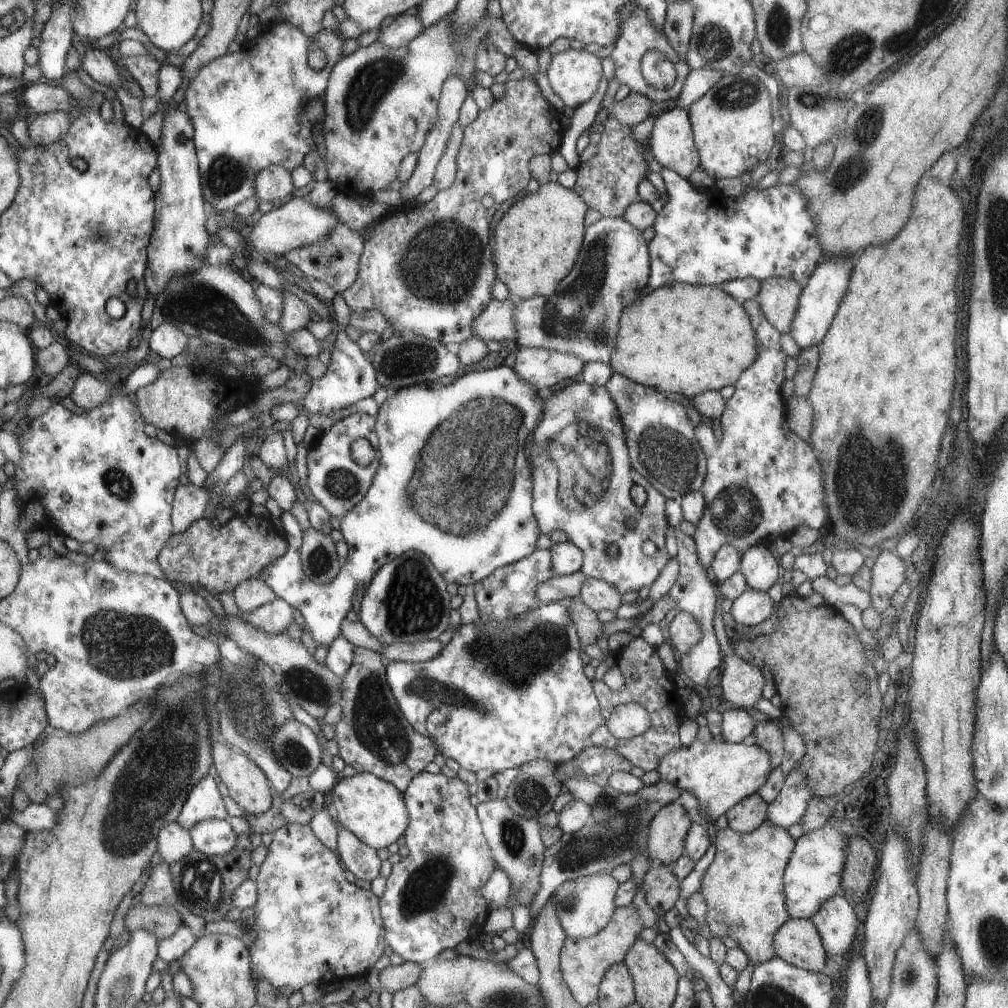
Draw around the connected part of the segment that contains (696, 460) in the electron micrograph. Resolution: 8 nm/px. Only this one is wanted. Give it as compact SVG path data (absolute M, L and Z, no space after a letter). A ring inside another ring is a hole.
M614 373L605 387L621 413L629 457L638 474L649 479L667 500L680 500L688 493L702 490L708 476L708 456L704 456L704 447L694 436L694 424L686 408L677 401L668 400L662 391L634 382L620 373Z

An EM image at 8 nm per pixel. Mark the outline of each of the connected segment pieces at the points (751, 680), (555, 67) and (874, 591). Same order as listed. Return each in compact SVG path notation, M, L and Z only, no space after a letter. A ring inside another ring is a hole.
M715 612L713 625L722 652L724 652L725 672L722 672L720 684L726 701L737 707L756 708L755 703L761 698L766 682L762 671L734 652L731 640L728 639L724 629L722 614Z
M568 48L555 54L545 73L565 106L573 108L587 103L603 79L598 56L586 49Z
M884 549L871 568L872 582L868 592L868 605L879 614L891 611L891 596L906 580L904 559L894 552Z

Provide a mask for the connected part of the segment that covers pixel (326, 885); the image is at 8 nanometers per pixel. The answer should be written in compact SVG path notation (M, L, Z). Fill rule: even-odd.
M290 823L274 831L272 844L268 849L268 854L264 862L259 866L259 874L255 881L259 895L256 904L253 906L256 917L253 928L258 931L258 935L253 940L249 948L249 953L252 955L253 977L257 981L261 981L262 979L267 980L275 989L290 986L290 988L294 988L294 990L302 990L306 985L318 982L324 985L334 986L343 979L349 979L352 978L352 976L361 977L364 975L364 972L368 972L368 970L376 964L376 960L384 954L387 940L384 940L385 928L382 928L383 918L380 916L381 906L378 906L378 898L376 898L370 890L361 889L346 880L338 856L314 834L310 825Z

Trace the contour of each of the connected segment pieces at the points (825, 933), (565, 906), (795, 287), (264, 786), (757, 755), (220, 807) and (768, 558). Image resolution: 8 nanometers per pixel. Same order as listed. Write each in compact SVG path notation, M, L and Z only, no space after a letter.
M842 894L830 897L811 918L820 931L821 938L831 958L852 953L858 918L854 906Z
M608 872L582 875L560 884L553 894L557 899L558 914L564 918L568 937L575 939L592 937L593 934L604 929L612 920L613 913L616 912L617 906L614 899L618 887L619 882Z
M768 277L761 281L756 300L760 303L765 317L784 334L792 330L800 296L804 291L803 284L798 279L782 277Z
M221 739L214 741L214 766L221 780L226 784L229 790L229 796L234 802L237 802L245 812L260 816L264 814L272 804L272 792L268 786L268 778L265 771L261 769L247 754L232 748Z
M697 738L689 747L678 747L678 750L662 757L657 768L660 780L667 780L682 791L693 792L707 820L715 821L721 814L732 809L737 802L753 795L764 786L772 769L771 756L761 746L728 741L703 744Z
M211 775L201 778L189 792L184 808L177 816L177 823L190 830L197 822L206 819L226 819L228 812L224 798L218 791L218 783Z
M762 545L750 546L741 555L739 570L743 572L750 589L767 592L780 576L778 563L773 549Z

